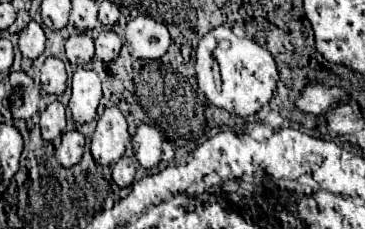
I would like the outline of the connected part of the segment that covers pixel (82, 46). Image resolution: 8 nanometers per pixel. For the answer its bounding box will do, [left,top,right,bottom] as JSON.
[66,33,94,65]

